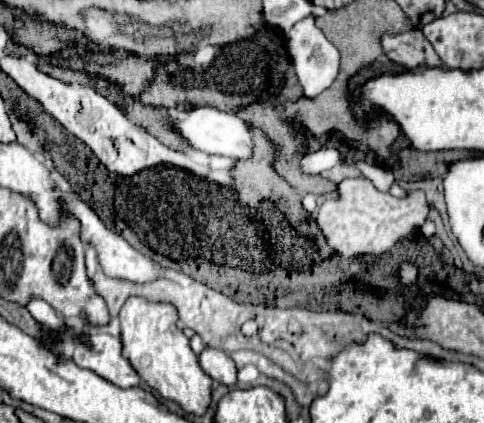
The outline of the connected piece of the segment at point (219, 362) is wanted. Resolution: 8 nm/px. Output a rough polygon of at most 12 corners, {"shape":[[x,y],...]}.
{"shape":[[205,346],[197,358],[213,380],[233,386],[237,368],[227,352]]}

